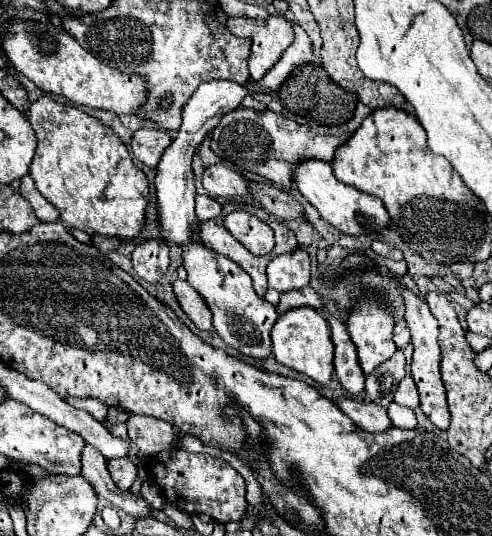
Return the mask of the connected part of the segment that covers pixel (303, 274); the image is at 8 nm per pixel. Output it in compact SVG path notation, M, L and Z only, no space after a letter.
M293 251L279 257L267 265L269 287L277 291L303 289L309 283L309 255L305 251Z

